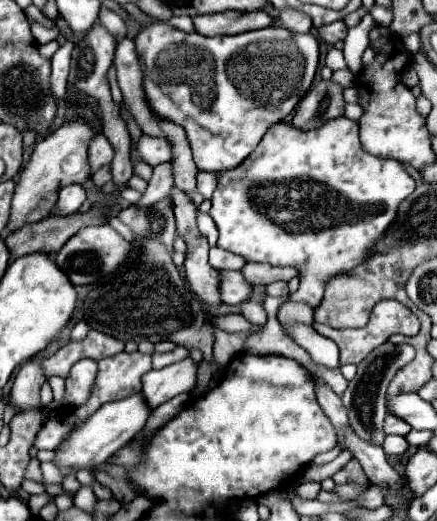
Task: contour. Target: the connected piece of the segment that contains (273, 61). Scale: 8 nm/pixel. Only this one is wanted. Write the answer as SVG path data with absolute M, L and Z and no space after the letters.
M153 23L141 29L135 45L143 59L149 105L185 129L199 171L237 167L269 125L291 115L309 91L319 65L317 37L279 25L231 37L203 37Z

